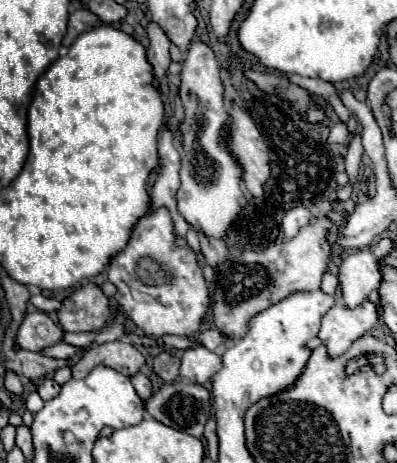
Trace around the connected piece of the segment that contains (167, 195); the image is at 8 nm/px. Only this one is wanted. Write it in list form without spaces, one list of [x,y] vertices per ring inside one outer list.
[[[168,127],[162,129],[160,137],[162,137],[158,143],[160,179],[150,189],[150,197],[156,203],[156,207],[166,207],[170,211],[170,215],[176,223],[176,233],[180,237],[184,237],[186,231],[190,229],[190,225],[178,213],[178,207],[176,207],[176,193],[180,189],[180,153],[172,145],[172,131]]]

